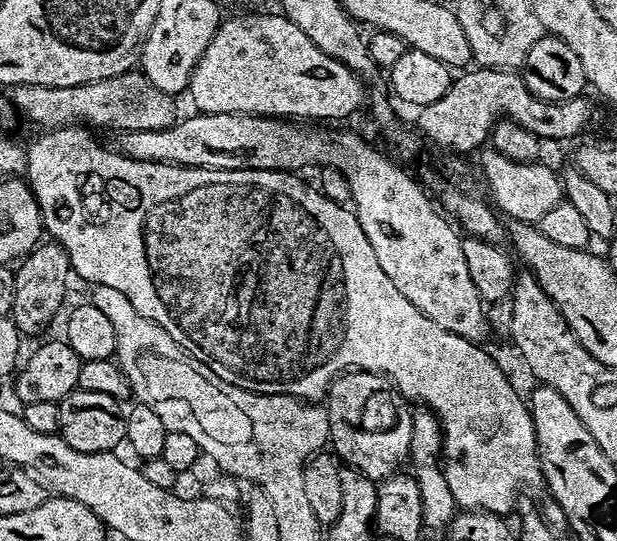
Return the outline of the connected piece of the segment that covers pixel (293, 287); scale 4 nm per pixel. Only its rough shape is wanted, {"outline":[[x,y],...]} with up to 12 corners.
{"outline":[[27,147],[74,276],[223,383],[386,375],[458,508],[541,479],[523,395],[288,171]]}

